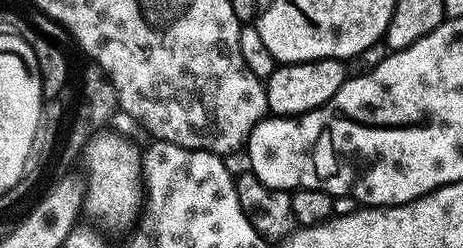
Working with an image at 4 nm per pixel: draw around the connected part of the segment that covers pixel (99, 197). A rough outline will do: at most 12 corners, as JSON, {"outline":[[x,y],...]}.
{"outline":[[98,133],[83,150],[83,209],[123,229],[143,205],[143,153]]}

